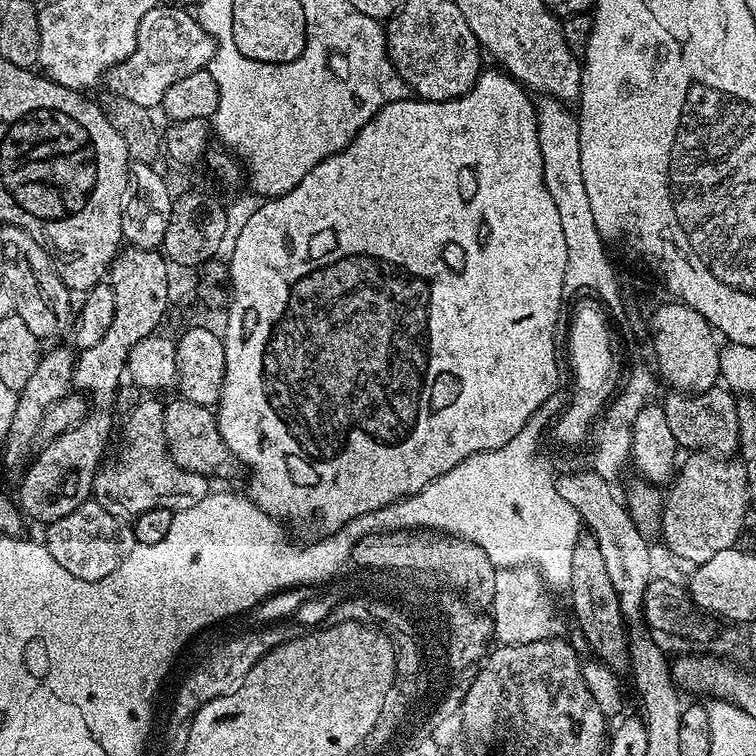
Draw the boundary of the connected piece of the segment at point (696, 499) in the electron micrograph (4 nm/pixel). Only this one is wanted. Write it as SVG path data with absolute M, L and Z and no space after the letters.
M703 450L693 451L685 455L678 468L678 476L684 480L696 480L696 484L688 484L681 496L672 496L663 501L660 513L659 535L664 536L664 544L680 560L689 560L692 566L702 562L710 562L714 554L733 547L744 528L744 515L750 512L747 502L748 483L744 477L744 466L736 458L725 458L709 454Z

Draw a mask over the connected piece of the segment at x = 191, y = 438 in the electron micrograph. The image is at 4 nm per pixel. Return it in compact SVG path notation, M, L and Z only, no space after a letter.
M183 398L175 399L164 404L162 430L168 456L187 472L209 478L220 475L224 480L230 479L236 468L238 469L238 461L235 454L226 446L226 442L222 442L222 434L216 425L215 411L198 402L190 402Z

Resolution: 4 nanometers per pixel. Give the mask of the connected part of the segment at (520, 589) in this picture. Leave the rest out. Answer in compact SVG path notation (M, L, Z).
M532 566L519 568L502 568L495 573L496 581L492 584L492 634L500 644L525 644L539 640L551 640L559 637L564 628L562 621L556 617L556 608L552 605L549 589L540 578L540 573Z

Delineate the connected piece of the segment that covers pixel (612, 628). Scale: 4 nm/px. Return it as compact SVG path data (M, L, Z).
M581 530L578 542L574 542L574 555L570 561L570 586L566 592L572 595L572 612L576 615L576 624L585 642L592 647L592 656L613 670L627 669L629 633L626 631L626 621L619 609L618 595L610 582L609 572L606 571L601 547L588 530Z

